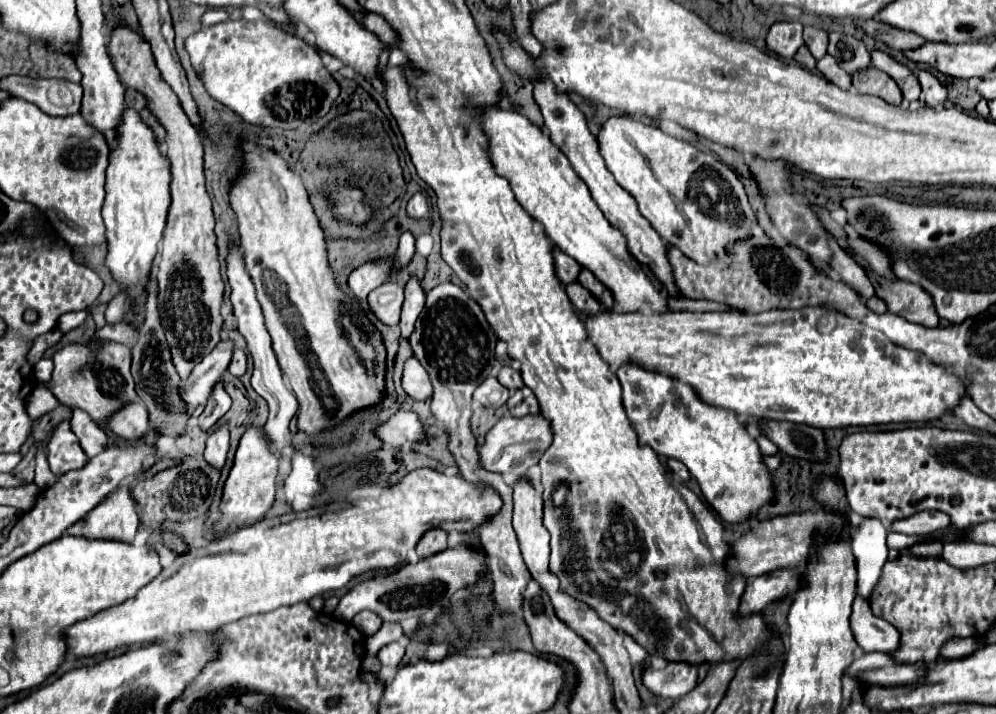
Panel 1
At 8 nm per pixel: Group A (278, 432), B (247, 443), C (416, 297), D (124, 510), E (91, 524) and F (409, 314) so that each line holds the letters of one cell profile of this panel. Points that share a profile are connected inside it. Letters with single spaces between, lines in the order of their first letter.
A
B
C F
D E

